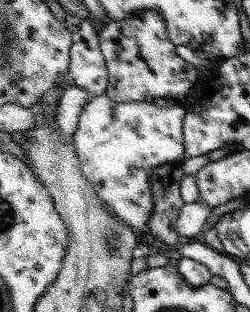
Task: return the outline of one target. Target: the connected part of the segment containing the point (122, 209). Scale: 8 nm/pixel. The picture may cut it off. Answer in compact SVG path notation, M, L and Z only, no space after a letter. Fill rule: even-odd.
M105 94L86 101L77 118L77 127L70 137L83 177L92 185L98 198L130 228L147 232L147 220L152 212L152 197L149 172L157 166L180 163L184 158L181 122L186 106L170 104L159 107L154 103L132 101L129 103L112 102Z

